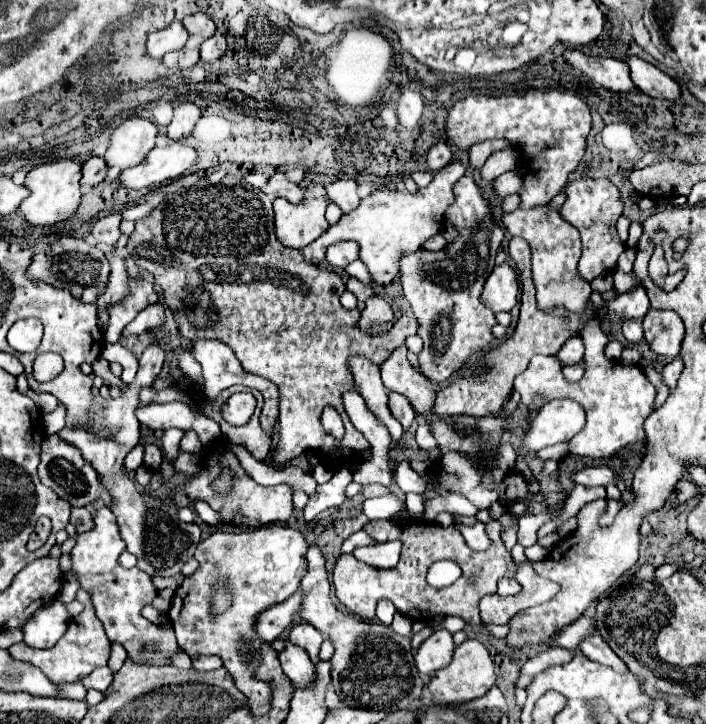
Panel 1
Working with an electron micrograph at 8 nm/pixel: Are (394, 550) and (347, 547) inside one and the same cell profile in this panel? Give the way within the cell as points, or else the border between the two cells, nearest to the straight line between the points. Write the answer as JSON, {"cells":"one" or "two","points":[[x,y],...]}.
{"cells":"two","points":[[353,554],[353,551],[355,549],[364,546],[370,546],[370,544],[375,543]]}

